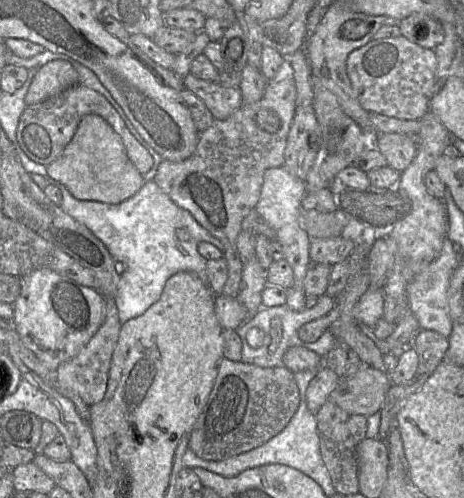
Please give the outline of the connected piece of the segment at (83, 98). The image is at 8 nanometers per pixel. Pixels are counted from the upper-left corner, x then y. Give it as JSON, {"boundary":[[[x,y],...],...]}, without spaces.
{"boundary":[[[75,84],[40,103],[27,106],[17,127],[17,142],[26,155],[36,163],[47,166],[55,161],[71,142],[80,120],[87,114],[104,118],[122,138],[127,156],[142,175],[153,165],[150,152],[131,134],[112,104],[98,91]]]}

